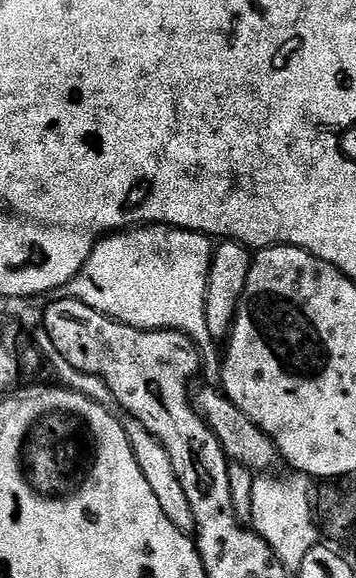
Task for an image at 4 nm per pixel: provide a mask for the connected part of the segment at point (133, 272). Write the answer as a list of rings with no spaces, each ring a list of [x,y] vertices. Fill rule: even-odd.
[[[143,226],[141,228],[131,228],[121,232],[115,232],[105,235],[98,239],[94,250],[88,256],[88,260],[84,264],[84,268],[70,283],[64,288],[65,297],[72,300],[80,300],[80,304],[88,304],[88,308],[92,308],[96,312],[100,312],[104,316],[108,316],[114,322],[123,322],[132,328],[140,328],[141,330],[175,330],[181,334],[186,334],[189,338],[195,340],[209,339],[208,328],[205,324],[205,304],[206,293],[209,288],[209,270],[213,262],[214,249],[211,239],[205,234],[197,234],[191,230],[178,230],[175,226]]]

